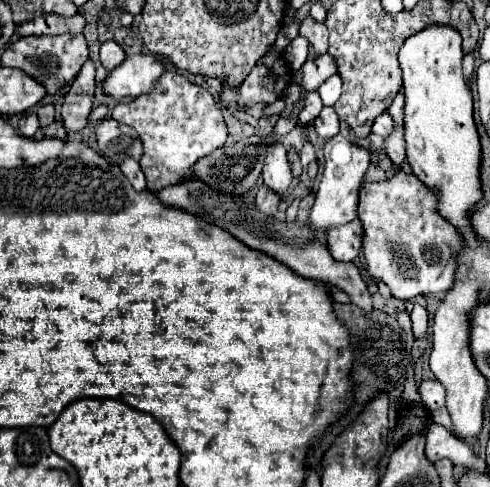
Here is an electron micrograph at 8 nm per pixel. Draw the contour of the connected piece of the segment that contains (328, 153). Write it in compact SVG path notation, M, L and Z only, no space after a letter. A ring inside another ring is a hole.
M338 134L326 142L324 158L326 158L324 174L322 174L322 180L316 190L316 202L310 210L310 226L314 232L320 232L320 234L326 234L334 226L348 224L350 220L354 220L358 216L356 214L358 192L364 182L364 174L372 164L372 150L358 146L358 144L350 142L348 138L344 138L342 134Z

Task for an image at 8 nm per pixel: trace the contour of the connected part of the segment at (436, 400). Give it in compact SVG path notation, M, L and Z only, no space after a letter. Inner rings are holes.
M437 380L423 381L419 386L419 394L424 406L430 411L445 406L446 392L442 384Z

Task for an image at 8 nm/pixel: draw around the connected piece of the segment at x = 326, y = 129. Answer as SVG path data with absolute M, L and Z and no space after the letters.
M324 108L314 122L314 128L318 134L338 134L340 128L338 128L338 116L334 108Z

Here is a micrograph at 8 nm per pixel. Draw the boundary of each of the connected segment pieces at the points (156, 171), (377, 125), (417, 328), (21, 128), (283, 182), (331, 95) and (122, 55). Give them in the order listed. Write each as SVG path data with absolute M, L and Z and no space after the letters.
M174 70L158 82L158 88L154 88L154 92L138 96L128 104L118 104L112 110L112 118L132 126L140 134L140 140L144 144L140 168L146 176L150 192L176 184L182 178L190 178L190 168L194 162L214 152L216 148L222 148L228 136L226 122L216 98Z
M388 112L380 114L376 120L374 120L374 134L378 134L380 138L388 138L390 134L394 134L394 120Z
M415 304L410 313L412 321L412 329L416 339L426 338L428 330L428 312L426 308L419 304Z
M26 112L26 114L22 114L22 118L18 122L18 132L22 136L26 136L26 138L32 138L34 132L38 130L38 126L40 126L38 124L38 116L34 112Z
M274 144L274 148L270 148L270 156L266 156L264 170L262 170L262 180L276 194L284 194L288 190L292 182L292 174L282 144Z
M330 76L330 78L318 88L318 92L320 92L320 98L324 100L326 106L334 106L336 100L340 98L340 94L342 94L342 80L340 80L338 76Z
M106 40L100 46L100 62L106 68L106 72L112 72L114 68L118 68L124 60L126 60L126 52L122 50L122 46L118 42Z

